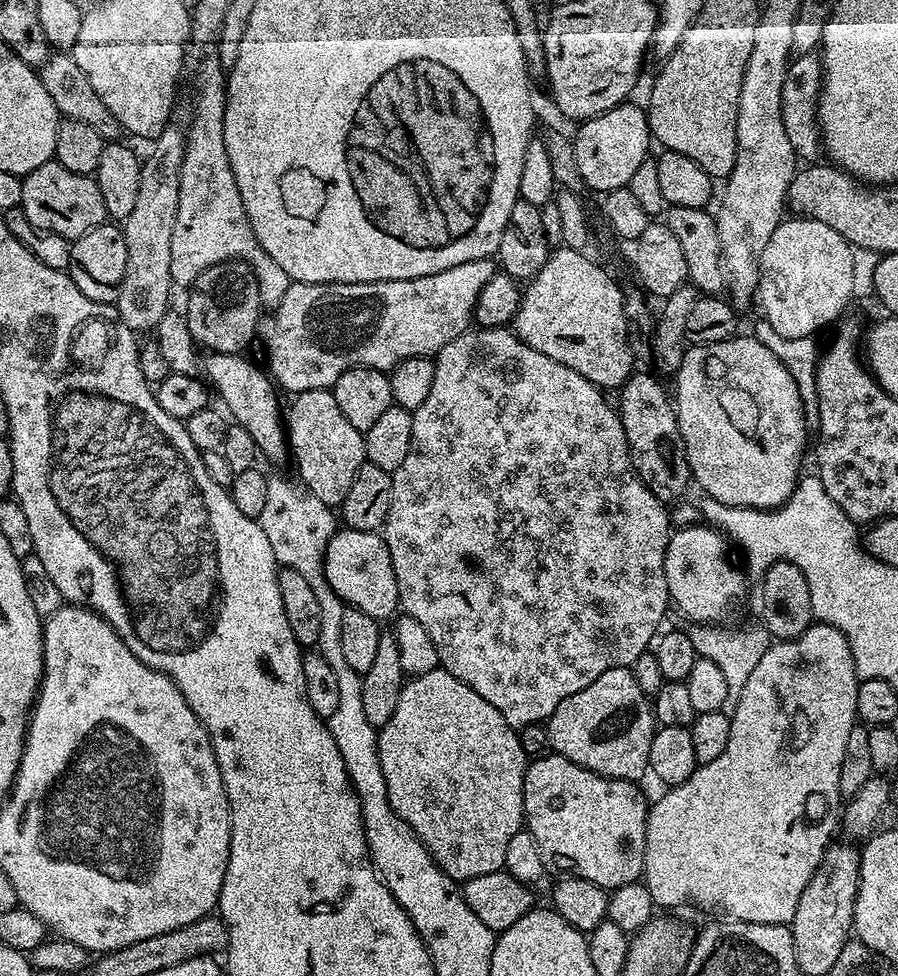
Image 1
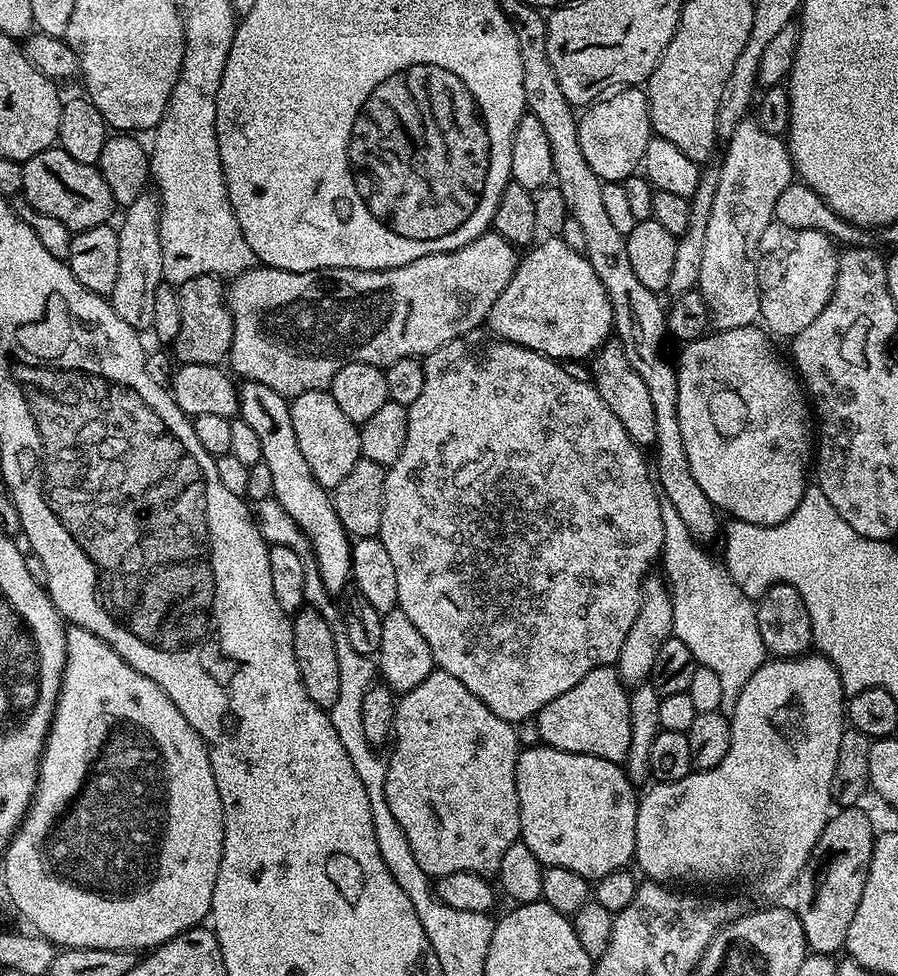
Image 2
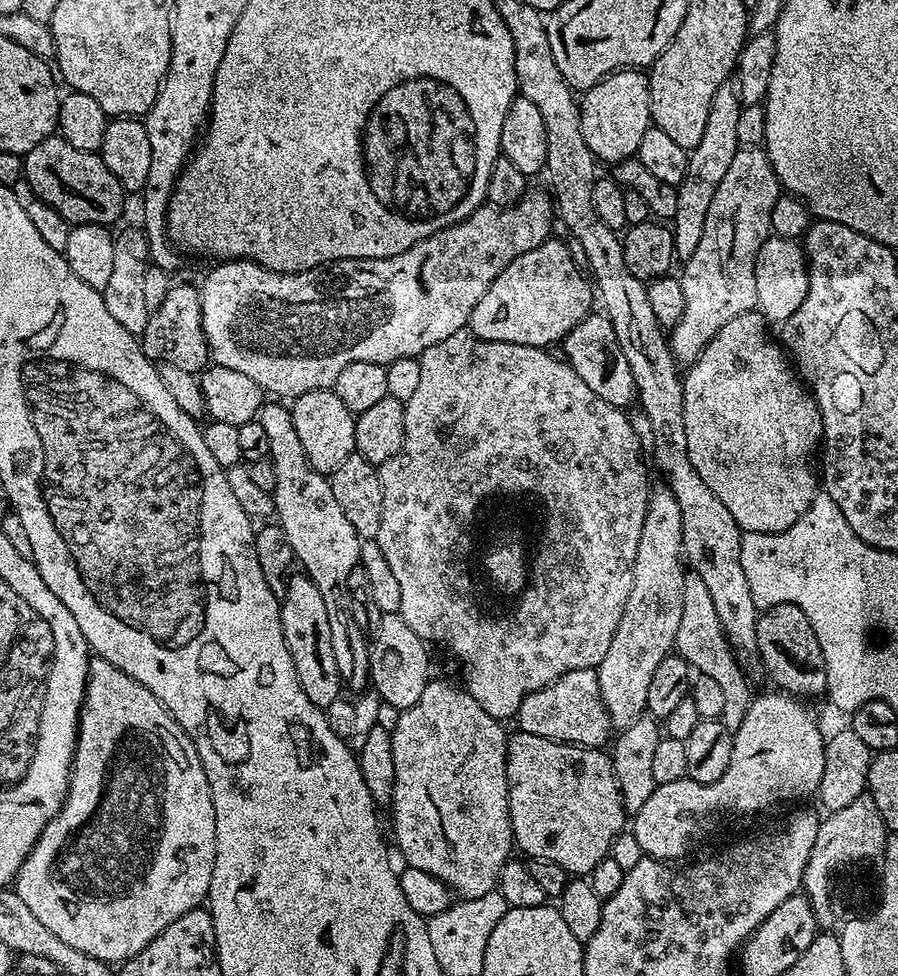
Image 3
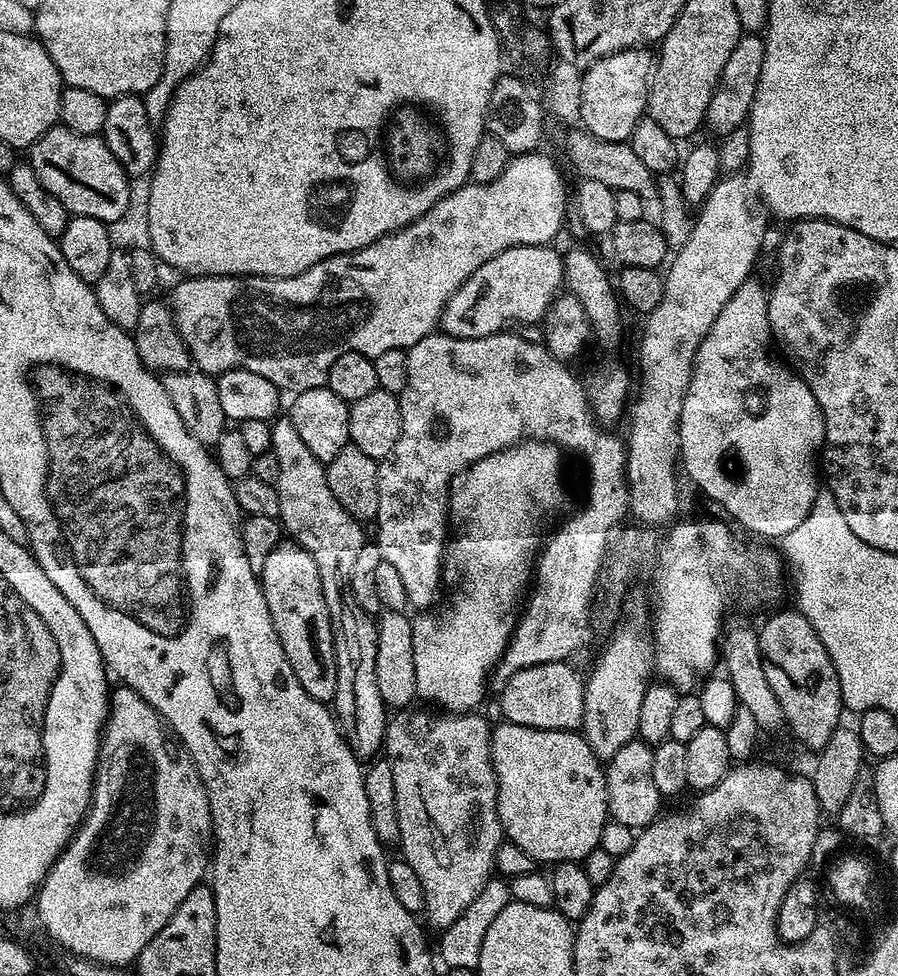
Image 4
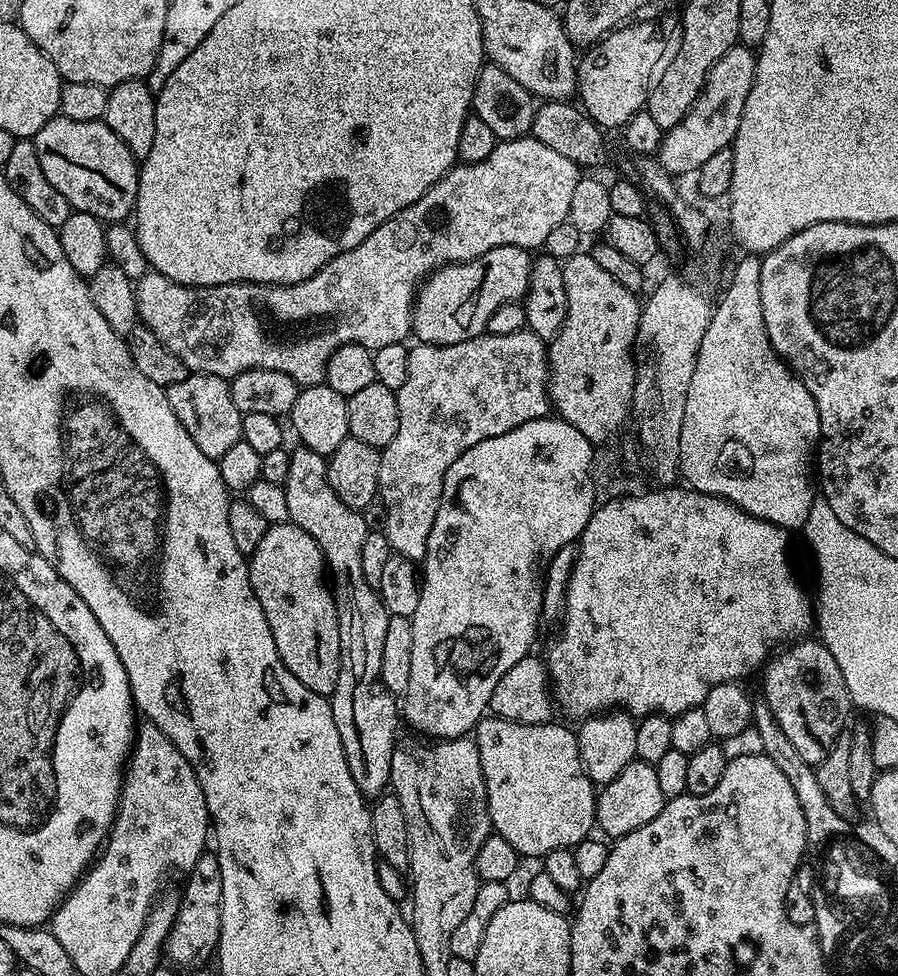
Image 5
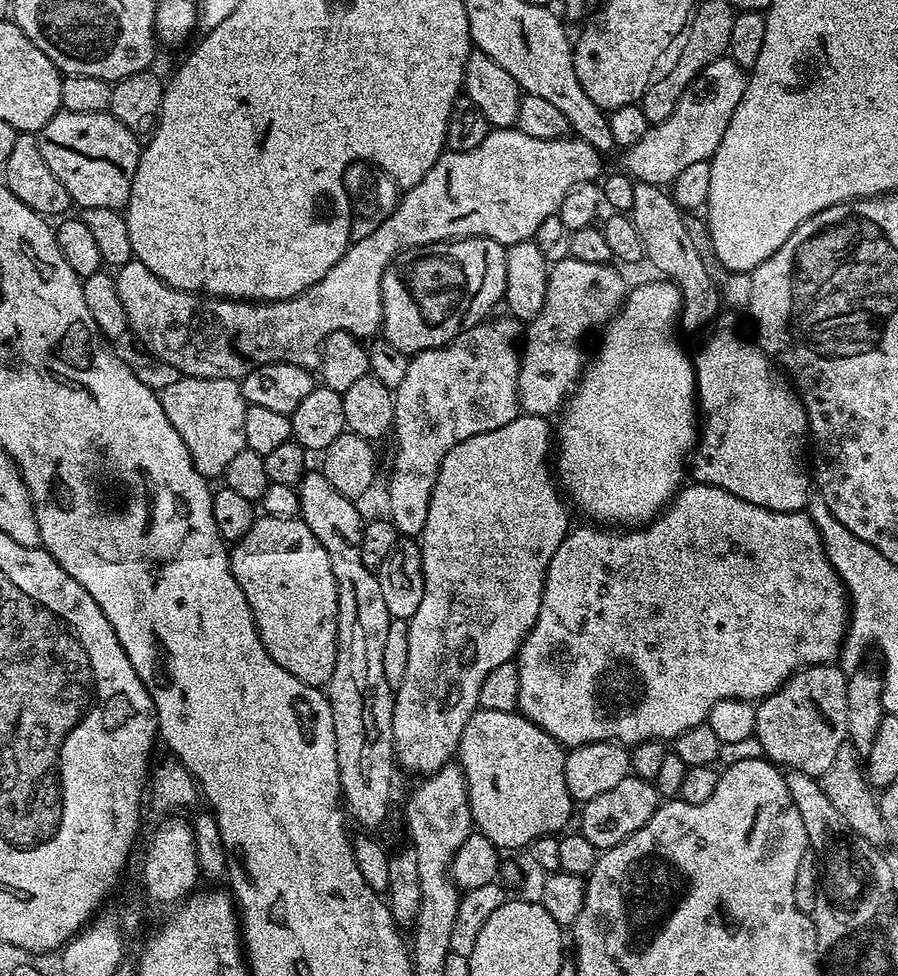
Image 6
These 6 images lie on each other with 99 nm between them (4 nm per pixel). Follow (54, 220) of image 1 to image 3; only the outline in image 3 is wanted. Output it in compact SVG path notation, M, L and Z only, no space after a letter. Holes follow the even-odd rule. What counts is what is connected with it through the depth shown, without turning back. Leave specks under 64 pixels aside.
M58 134L47 136L38 146L34 146L24 156L24 175L29 186L42 198L42 202L51 204L62 218L75 226L77 224L111 225L111 220L120 216L120 207L124 204L124 187L110 174L110 166L95 152L78 150L70 146Z

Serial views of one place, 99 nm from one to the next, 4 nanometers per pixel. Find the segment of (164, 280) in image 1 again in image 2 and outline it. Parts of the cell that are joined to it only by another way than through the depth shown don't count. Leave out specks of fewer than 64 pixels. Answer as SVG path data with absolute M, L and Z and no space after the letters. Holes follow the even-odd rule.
M146 190L123 209L124 221L118 224L118 282L110 297L112 309L137 330L151 329L154 322L154 294L164 280L162 274L162 242L160 241L160 198Z

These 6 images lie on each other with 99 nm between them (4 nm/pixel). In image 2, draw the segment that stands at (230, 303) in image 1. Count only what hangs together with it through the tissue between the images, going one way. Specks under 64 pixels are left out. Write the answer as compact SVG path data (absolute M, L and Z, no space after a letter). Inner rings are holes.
M195 276L179 285L178 291L182 324L174 341L175 359L180 364L223 365L229 359L234 338L225 281L218 276Z

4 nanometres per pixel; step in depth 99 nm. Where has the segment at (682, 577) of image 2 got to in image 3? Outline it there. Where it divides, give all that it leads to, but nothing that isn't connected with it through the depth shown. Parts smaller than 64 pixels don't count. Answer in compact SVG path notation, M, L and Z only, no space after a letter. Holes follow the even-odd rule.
M690 572L683 580L682 620L676 635L675 651L699 674L710 676L723 691L723 707L719 719L733 734L742 726L746 711L754 699L751 683L737 662L729 640L722 630L710 592L699 575Z

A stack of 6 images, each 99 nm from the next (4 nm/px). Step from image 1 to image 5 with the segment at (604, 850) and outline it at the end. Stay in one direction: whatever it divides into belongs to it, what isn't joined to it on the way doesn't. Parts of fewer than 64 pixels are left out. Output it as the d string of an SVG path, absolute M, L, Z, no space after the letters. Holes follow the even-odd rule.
M488 714L474 729L474 739L486 782L492 832L506 838L506 842L510 842L510 846L514 846L514 850L524 858L543 858L550 854L550 850L559 848L573 849L589 839L594 832L597 785L584 772L576 732L556 723L523 724L517 720L504 720L500 716Z

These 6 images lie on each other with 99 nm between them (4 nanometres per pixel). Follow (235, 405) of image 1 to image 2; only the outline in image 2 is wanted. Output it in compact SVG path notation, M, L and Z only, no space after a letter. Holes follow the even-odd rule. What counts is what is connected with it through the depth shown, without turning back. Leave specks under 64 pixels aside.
M251 382L241 383L238 391L238 416L246 422L246 426L251 426L258 433L262 445L262 462L270 469L270 475L274 478L274 499L304 531L326 590L336 594L339 593L339 588L347 589L352 574L353 541L334 510L329 489L323 488L314 478L314 474L310 474L310 466L306 466L306 458L302 458L302 449L298 447L298 438L294 434L294 422L290 422L289 401L270 390L270 386Z

